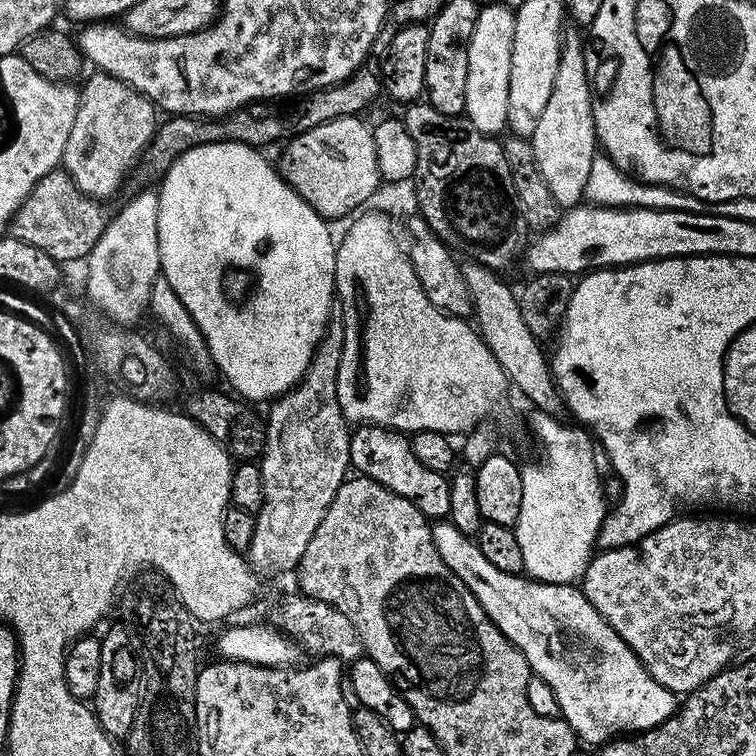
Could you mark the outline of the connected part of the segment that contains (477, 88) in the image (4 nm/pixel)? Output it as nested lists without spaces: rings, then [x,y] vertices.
[[[485,3],[476,19],[474,34],[470,38],[464,116],[470,122],[474,122],[476,129],[488,136],[496,136],[508,128],[510,54],[514,50],[515,21],[516,13],[507,3]]]

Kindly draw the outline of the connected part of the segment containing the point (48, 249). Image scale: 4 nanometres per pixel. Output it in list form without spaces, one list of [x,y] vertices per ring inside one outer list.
[[[53,170],[45,174],[34,190],[22,202],[10,225],[11,239],[29,244],[42,254],[50,254],[57,262],[64,260],[83,261],[90,255],[95,243],[101,238],[110,219],[104,213],[105,205],[76,189],[75,182],[63,170]]]

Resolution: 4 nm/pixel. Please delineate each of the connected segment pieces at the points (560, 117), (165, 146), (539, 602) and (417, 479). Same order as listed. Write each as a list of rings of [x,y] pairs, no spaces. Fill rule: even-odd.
[[[565,31],[560,45],[560,65],[554,74],[554,90],[550,90],[550,102],[534,126],[532,149],[534,162],[542,170],[542,179],[550,186],[550,194],[561,209],[575,208],[584,200],[586,178],[590,178],[590,166],[598,155],[596,123],[594,122],[594,92],[588,85],[588,60],[584,57],[584,40],[576,32]]]
[[[372,62],[360,65],[359,72],[343,84],[333,88],[324,88],[321,92],[305,92],[302,96],[269,100],[258,104],[248,104],[244,108],[234,110],[228,116],[174,116],[167,117],[168,124],[161,123],[156,129],[152,143],[148,145],[143,157],[145,164],[152,172],[163,174],[168,171],[172,161],[177,160],[186,150],[194,150],[203,144],[218,142],[238,142],[257,150],[267,149],[267,144],[275,140],[287,142],[297,132],[314,130],[314,126],[322,126],[326,122],[334,122],[334,118],[343,116],[360,116],[364,114],[372,99],[382,92],[382,72]]]
[[[451,522],[432,524],[434,546],[466,582],[466,586],[478,598],[482,610],[492,619],[492,624],[502,630],[502,634],[526,658],[528,667],[533,673],[541,676],[554,690],[554,698],[558,698],[560,716],[576,731],[577,737],[591,746],[603,746],[615,740],[621,734],[639,734],[665,724],[677,711],[678,696],[666,686],[662,686],[644,668],[644,663],[622,642],[622,638],[594,610],[594,606],[584,597],[583,591],[576,584],[543,584],[527,575],[515,576],[506,570],[498,570],[489,562],[482,550],[478,550],[475,539],[461,528],[455,528]]]
[[[361,424],[352,432],[350,438],[350,465],[359,475],[368,476],[374,482],[386,486],[394,494],[414,502],[418,510],[429,518],[444,518],[450,510],[450,480],[445,473],[435,472],[424,466],[412,453],[411,439],[405,433],[396,431],[395,428],[383,428],[377,424]]]

